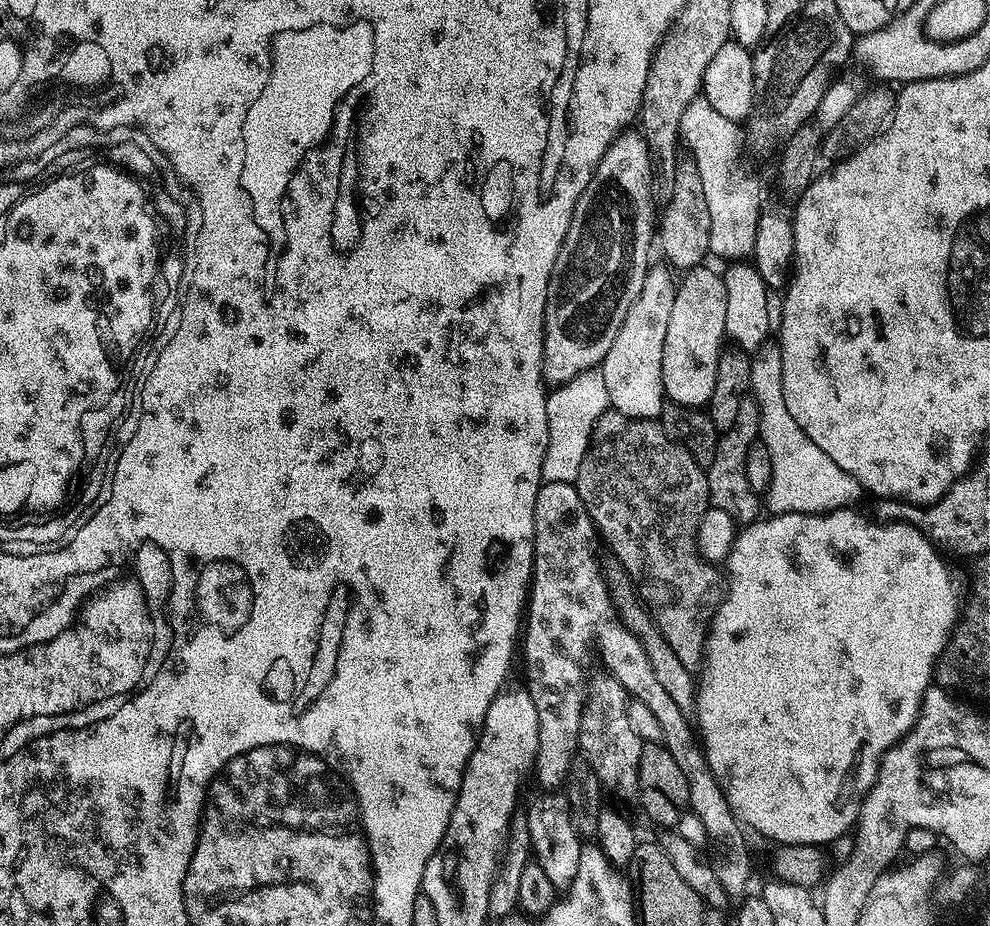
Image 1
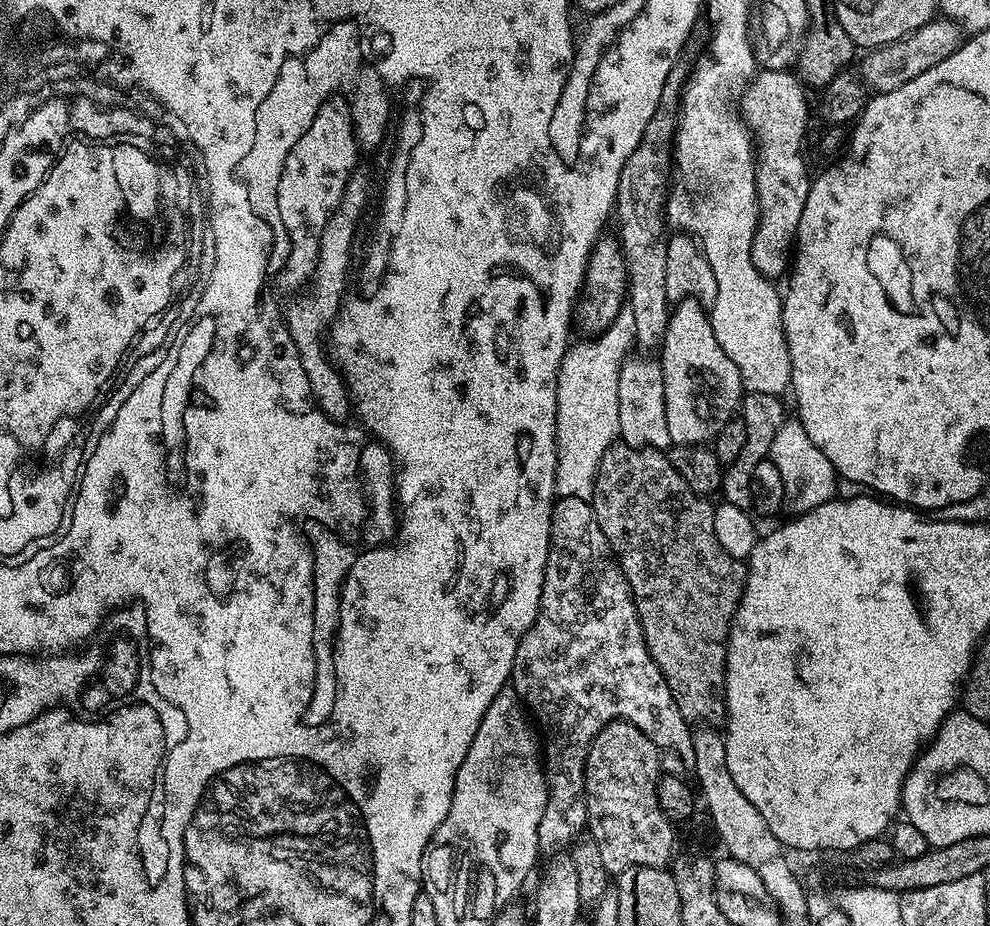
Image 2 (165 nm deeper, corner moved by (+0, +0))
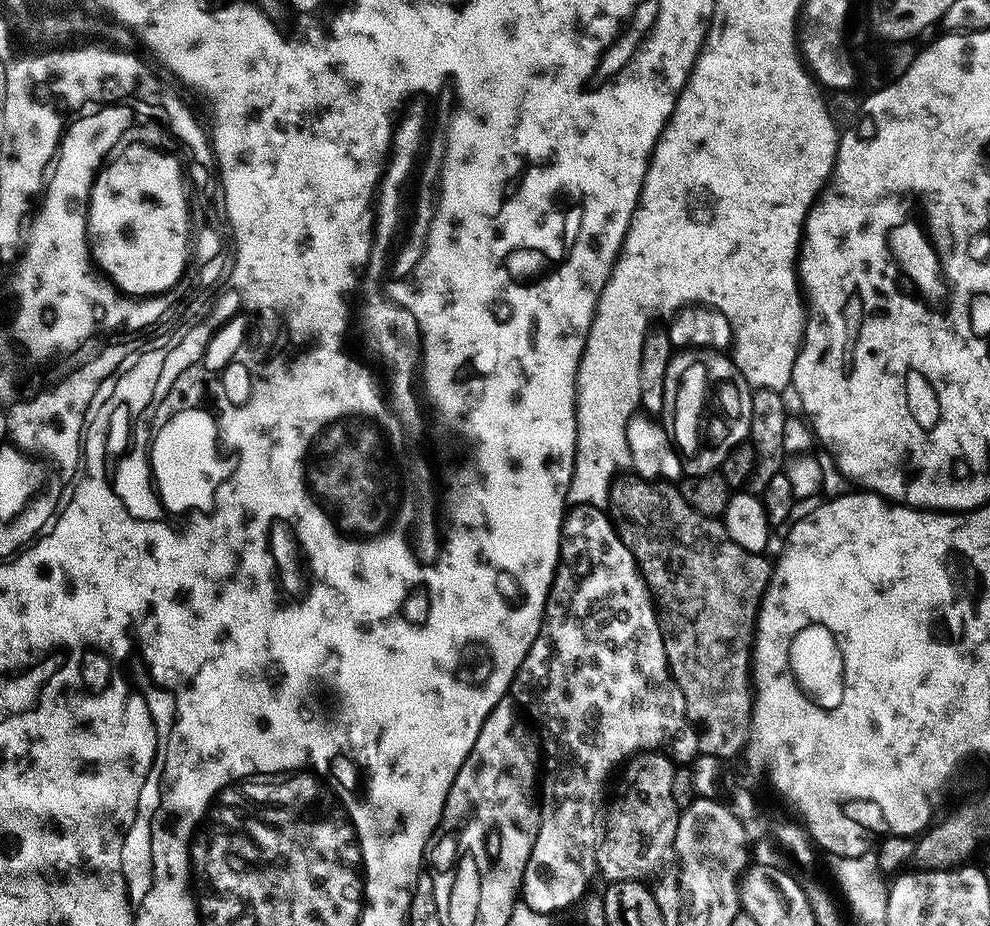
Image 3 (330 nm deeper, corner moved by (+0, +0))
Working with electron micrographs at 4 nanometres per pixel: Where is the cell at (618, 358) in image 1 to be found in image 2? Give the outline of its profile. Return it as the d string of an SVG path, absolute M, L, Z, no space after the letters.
M630 358L625 361L620 368L618 402L619 437L623 443L657 450L671 445L669 426L666 424L664 375L655 359Z

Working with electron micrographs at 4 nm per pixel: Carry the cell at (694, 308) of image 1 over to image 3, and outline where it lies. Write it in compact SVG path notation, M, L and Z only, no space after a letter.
M720 354L701 356L704 356L701 360L686 365L680 376L672 428L670 426L675 447L683 460L684 476L705 476L707 472L717 471L726 454L750 436L753 389L731 359L723 360Z

